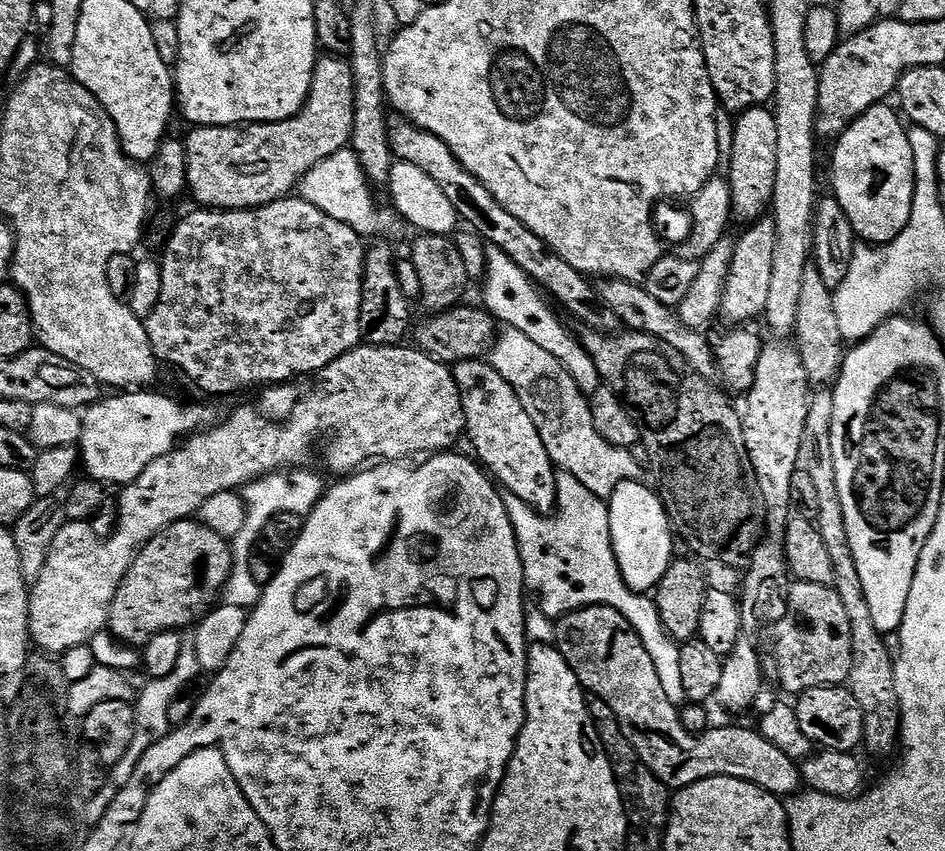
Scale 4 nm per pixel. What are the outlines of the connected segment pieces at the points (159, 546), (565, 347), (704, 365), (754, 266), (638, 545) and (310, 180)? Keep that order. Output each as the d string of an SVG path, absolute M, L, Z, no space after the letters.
M196 518L174 522L136 553L126 578L118 586L118 594L114 594L107 631L122 644L143 646L159 632L175 632L188 627L191 629L221 599L224 586L232 573L233 563L233 545L214 534L210 526L200 523Z
M489 247L487 251L488 269L484 272L483 307L491 312L501 325L522 330L522 334L526 334L526 338L531 338L537 346L542 346L542 350L554 354L554 358L558 358L562 362L562 366L566 366L566 370L570 370L570 378L574 378L574 382L578 382L578 386L585 394L598 391L602 387L598 366L594 366L594 360L580 345L577 333L575 331L572 333L560 321L561 313L549 303L545 293L517 264L510 262L510 258L506 258L506 254L502 254L502 250Z
M604 278L596 284L596 289L605 306L614 310L614 314L618 314L621 325L625 329L633 332L645 332L670 346L674 346L674 350L678 350L678 354L682 354L682 358L686 358L688 365L698 374L702 374L707 380L715 381L717 379L716 353L711 339L704 332L690 330L690 326L686 326L680 321L679 311L675 308L662 306L662 302L657 302L644 289L643 283L634 280Z
M761 218L751 225L749 232L744 232L738 236L736 240L736 249L734 250L734 258L728 267L728 281L726 282L726 290L722 298L720 310L723 319L731 322L736 326L744 326L755 316L759 317L766 306L766 298L770 295L770 277L774 270L774 246L776 245L776 227L770 218Z
M639 480L622 482L607 501L610 514L610 538L622 578L631 592L651 593L672 564L674 529L655 487L647 488Z
M351 147L338 150L338 154L330 154L330 158L318 162L318 166L314 166L314 170L307 172L298 185L299 199L310 202L310 206L318 206L318 210L330 214L330 218L338 218L338 222L346 222L346 226L350 226L362 238L376 236L379 232L392 232L395 230L396 224L398 225L395 211L379 212L376 209L376 196L372 191L374 191L373 185L370 183L368 175L362 170L362 166L356 155L353 154Z

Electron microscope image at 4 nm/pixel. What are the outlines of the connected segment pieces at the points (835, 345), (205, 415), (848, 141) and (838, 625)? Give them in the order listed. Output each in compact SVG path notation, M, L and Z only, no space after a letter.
M810 262L802 273L802 291L798 297L798 318L794 343L800 350L802 366L806 366L809 381L816 386L828 386L840 375L846 355L842 330L838 330L838 314L834 310L834 289L822 282L815 263Z
M128 390L123 394L112 394L109 400L101 398L83 413L78 456L82 461L82 468L88 471L85 473L91 479L100 480L107 486L123 486L134 482L134 478L138 478L138 474L142 474L142 470L146 470L150 462L162 458L177 447L181 438L187 438L217 423L218 415L216 416L215 410L204 404L179 404L160 392L152 391L156 390Z
M883 103L866 110L835 141L832 152L831 191L842 210L846 210L857 237L873 246L888 244L902 234L906 222L910 222L916 189L908 128L897 109L888 107Z
M793 583L789 590L786 616L775 625L774 632L776 632L776 645L772 648L772 660L776 663L776 676L786 691L799 694L811 688L834 688L847 685L852 661L850 618L846 618L842 598L838 598L835 588Z

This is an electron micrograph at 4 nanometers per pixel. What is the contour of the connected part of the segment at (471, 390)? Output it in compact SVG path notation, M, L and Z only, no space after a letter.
M484 358L463 360L452 368L452 376L462 398L466 436L472 439L475 459L491 473L501 489L522 498L536 512L555 512L558 469L550 454L546 454L538 426L526 414L526 406L518 402L518 394L514 394L510 382Z

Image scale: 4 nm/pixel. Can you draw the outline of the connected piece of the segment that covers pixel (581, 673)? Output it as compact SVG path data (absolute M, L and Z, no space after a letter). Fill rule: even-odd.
M592 604L588 608L579 608L577 612L567 612L565 616L556 620L556 643L554 645L566 658L570 670L578 678L578 682L585 693L602 698L610 710L614 710L614 718L622 726L622 734L638 750L638 758L650 766L650 770L670 790L688 788L694 782L702 782L711 776L725 776L738 778L742 782L750 782L762 790L781 798L795 796L801 791L802 777L800 764L795 760L786 758L778 746L766 742L762 734L755 727L752 728L716 728L713 732L704 732L695 736L688 732L686 725L680 721L677 705L666 698L666 690L658 679L658 670L654 670L654 661L650 654L646 654L646 646L642 646L642 638L618 614L618 610L607 608L605 604Z

